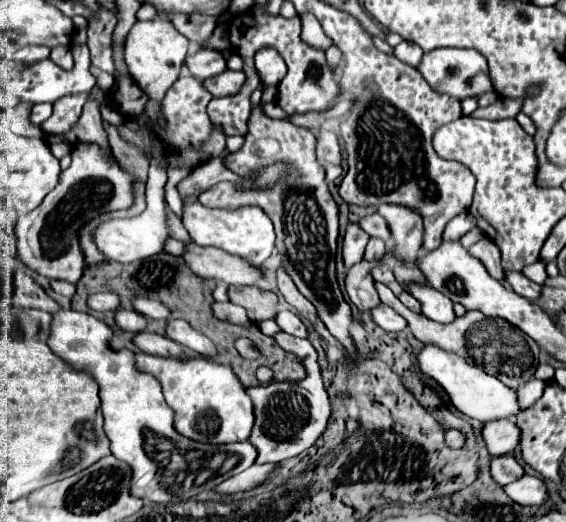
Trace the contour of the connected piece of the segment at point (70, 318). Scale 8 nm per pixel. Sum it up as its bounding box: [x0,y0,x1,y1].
[47,309,257,503]

